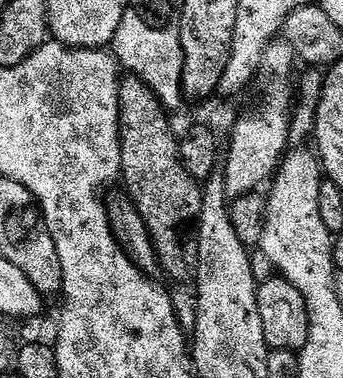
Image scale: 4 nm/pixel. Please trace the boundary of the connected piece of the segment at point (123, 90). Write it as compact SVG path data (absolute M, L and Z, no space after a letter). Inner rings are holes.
M124 77L120 81L120 144L123 174L129 175L127 190L136 205L136 212L148 227L156 246L159 266L168 274L170 294L176 319L185 332L196 329L199 311L199 237L197 223L203 205L202 187L184 168L180 159L180 139L172 132L169 112L160 99L141 79Z

